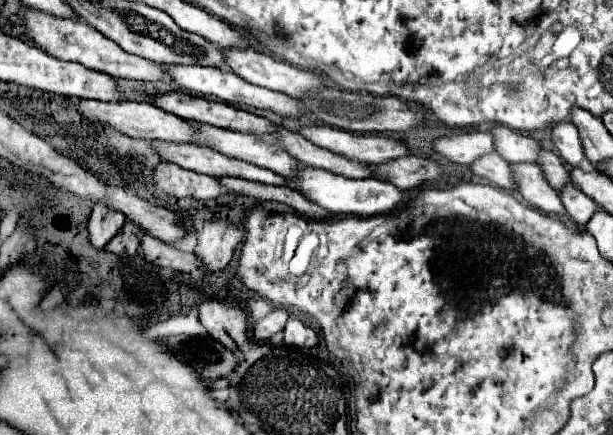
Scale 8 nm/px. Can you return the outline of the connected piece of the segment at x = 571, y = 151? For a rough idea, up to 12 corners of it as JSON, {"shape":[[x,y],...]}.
{"shape":[[572,123],[552,129],[552,143],[572,167],[584,161],[578,129]]}

